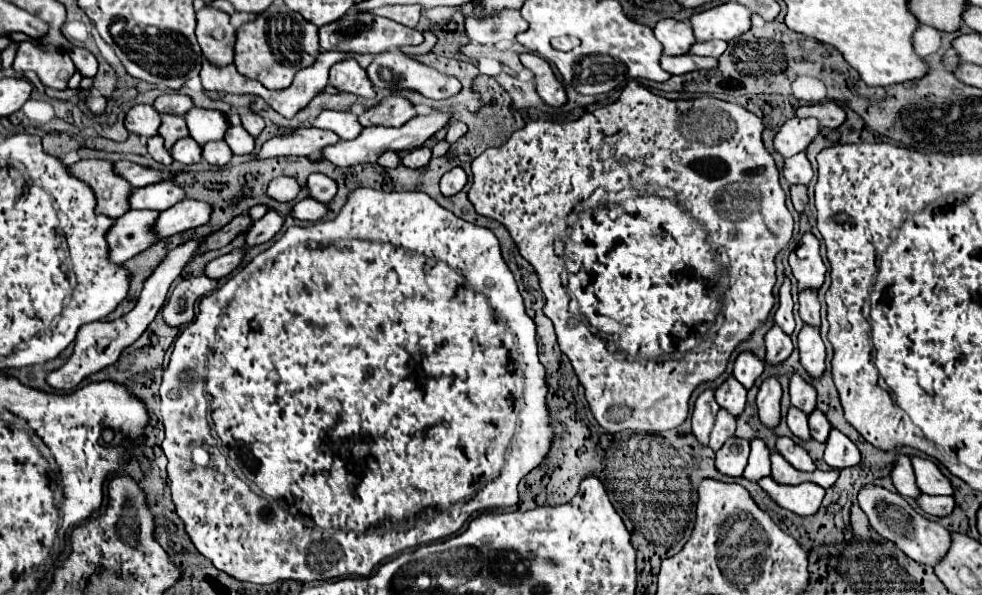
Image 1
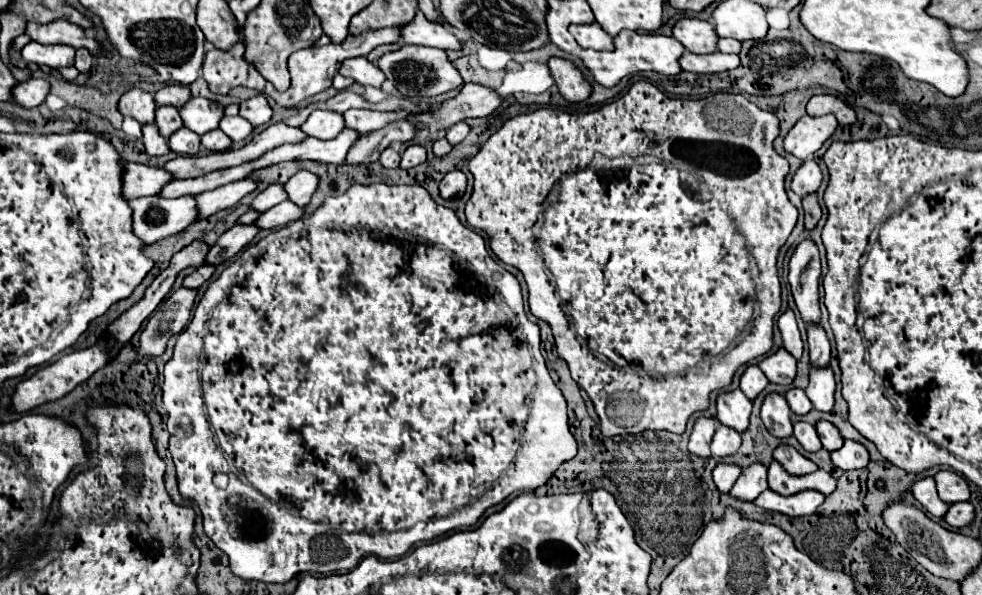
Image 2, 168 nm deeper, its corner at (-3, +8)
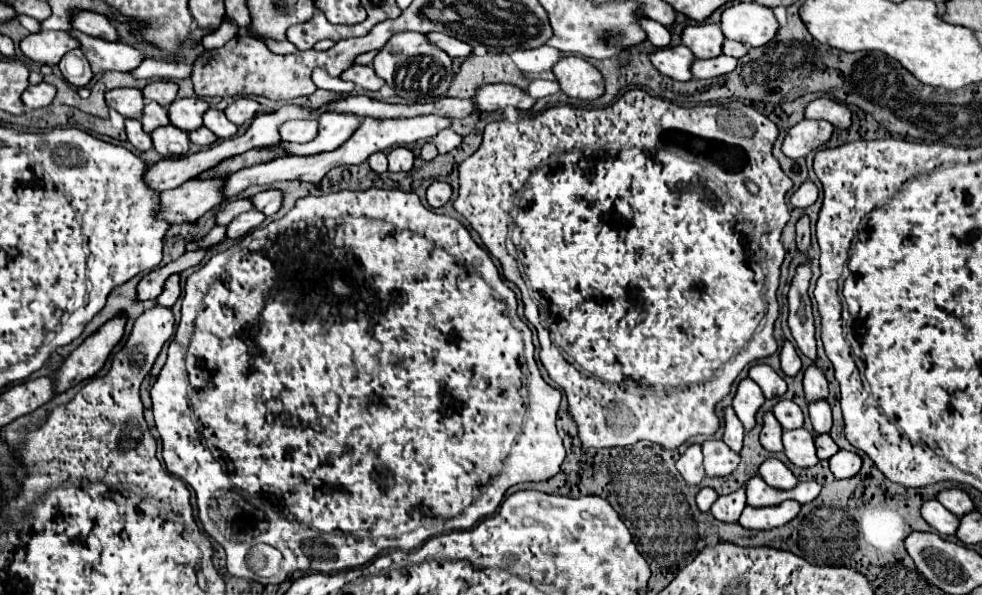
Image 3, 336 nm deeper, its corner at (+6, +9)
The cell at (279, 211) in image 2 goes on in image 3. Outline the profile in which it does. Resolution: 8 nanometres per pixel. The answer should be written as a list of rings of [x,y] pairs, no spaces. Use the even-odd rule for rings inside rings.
[[[247,211],[239,217],[235,217],[229,225],[227,225],[227,237],[229,239],[239,239],[243,235],[247,235],[249,231],[257,229],[261,223],[265,221],[265,215],[261,211]]]

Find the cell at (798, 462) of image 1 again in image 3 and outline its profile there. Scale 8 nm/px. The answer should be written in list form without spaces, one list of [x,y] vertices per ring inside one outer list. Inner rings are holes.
[[[767,459],[761,463],[759,467],[759,475],[777,489],[793,489],[797,485],[797,477],[793,475],[793,471],[779,459]]]

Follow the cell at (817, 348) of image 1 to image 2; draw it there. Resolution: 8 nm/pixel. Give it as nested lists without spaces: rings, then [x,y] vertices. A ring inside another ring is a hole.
[[[810,368],[810,384],[804,390],[812,406],[820,412],[830,412],[834,406],[834,376],[832,368]]]

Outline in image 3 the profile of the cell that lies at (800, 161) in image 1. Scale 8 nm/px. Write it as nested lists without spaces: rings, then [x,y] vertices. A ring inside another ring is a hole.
[[[807,179],[807,181],[803,181],[801,187],[791,195],[789,201],[791,201],[791,205],[797,207],[797,209],[807,209],[809,205],[815,203],[815,199],[817,199],[817,187],[815,187],[815,183],[813,183],[811,179]]]

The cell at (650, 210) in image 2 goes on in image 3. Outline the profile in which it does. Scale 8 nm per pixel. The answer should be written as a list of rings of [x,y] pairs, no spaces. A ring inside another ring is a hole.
[[[629,89],[613,105],[609,105],[605,109],[581,109],[570,105],[559,105],[545,109],[543,113],[539,113],[535,117],[519,119],[515,123],[493,121],[483,131],[481,147],[459,165],[459,195],[453,201],[453,207],[457,213],[461,213],[471,223],[471,227],[479,233],[481,241],[485,243],[487,251],[501,263],[505,279],[513,281],[521,289],[523,303],[525,303],[525,317],[529,323],[535,325],[535,329],[539,333],[541,363],[547,369],[549,377],[565,391],[565,395],[569,399],[569,411],[579,425],[579,439],[585,447],[601,449],[601,447],[615,447],[615,445],[631,445],[635,441],[647,439],[647,441],[659,443],[667,449],[675,449],[681,443],[685,443],[689,437],[695,437],[695,435],[711,437],[719,427],[719,419],[715,415],[715,403],[721,401],[729,393],[731,383],[737,379],[741,369],[747,363],[761,360],[777,351],[778,345],[773,332],[780,307],[776,292],[780,284],[781,261],[783,261],[783,255],[786,254],[783,245],[779,243],[779,235],[789,221],[785,193],[793,185],[793,181],[781,171],[779,161],[771,155],[771,147],[773,147],[777,135],[779,135],[779,131],[763,113],[759,113],[753,107],[747,107],[739,101],[729,101],[725,105],[697,105],[697,107],[687,109],[687,107],[671,101],[651,97],[651,94],[643,89]],[[601,139],[615,141],[615,143],[597,145]],[[512,228],[515,228],[515,249],[517,249],[519,265],[507,253],[507,247],[505,247],[505,241],[507,241]],[[549,333],[551,333],[551,339],[555,341],[555,345],[559,345],[571,361],[579,363],[585,371],[589,371],[595,377],[585,377],[581,371],[577,371],[561,355],[561,351],[551,343]],[[715,373],[719,373],[719,385],[699,385],[699,381],[711,381],[711,377],[715,377]],[[627,381],[635,381],[639,385],[651,385],[655,389],[665,389],[665,391],[669,389],[669,391],[665,395],[653,395],[653,393],[631,395],[623,387],[623,383],[627,383]]]

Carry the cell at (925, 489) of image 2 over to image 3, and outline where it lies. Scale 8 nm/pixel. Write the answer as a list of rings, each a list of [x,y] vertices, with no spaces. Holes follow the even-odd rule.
[[[927,499],[921,505],[921,517],[943,535],[953,535],[959,525],[959,519],[951,515],[947,509],[943,509],[943,505],[937,499]]]

